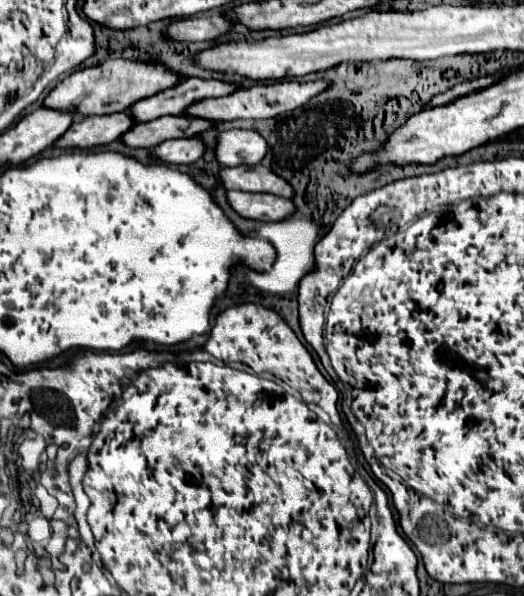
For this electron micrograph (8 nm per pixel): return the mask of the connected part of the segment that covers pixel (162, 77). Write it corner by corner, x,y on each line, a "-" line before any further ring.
107,60
93,68
83,68
67,76
63,82
59,82
49,96
43,100
45,108
69,112
77,116
93,116
93,114
113,114
113,112
125,112
129,104
153,96
181,78
167,72
163,66
139,62
139,60

